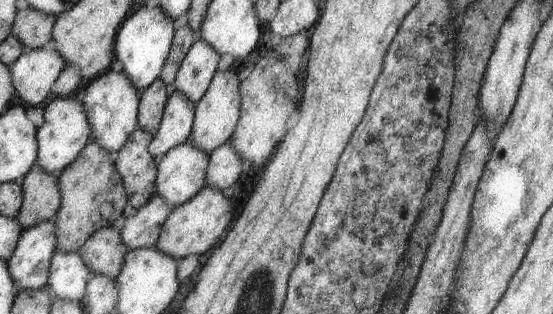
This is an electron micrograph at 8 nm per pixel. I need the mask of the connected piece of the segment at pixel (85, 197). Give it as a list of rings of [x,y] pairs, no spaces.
[[[94,140],[83,149],[83,153],[75,163],[62,171],[58,178],[59,190],[62,194],[62,207],[54,220],[58,233],[56,251],[79,252],[100,228],[110,226],[114,222],[111,217],[108,218],[108,222],[102,218],[100,204],[108,202],[110,216],[116,216],[122,210],[116,210],[116,206],[112,206],[114,200],[118,200],[118,204],[122,200],[122,206],[128,202],[124,198],[123,178],[116,172],[115,162],[110,159],[110,152],[102,145],[96,144]]]

